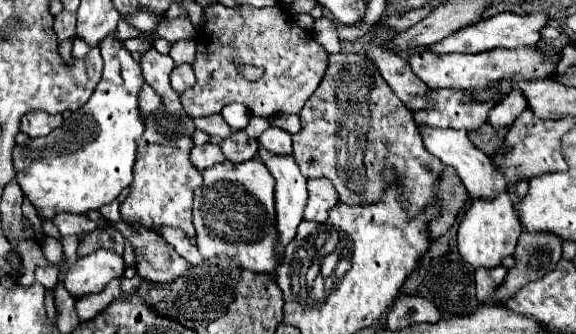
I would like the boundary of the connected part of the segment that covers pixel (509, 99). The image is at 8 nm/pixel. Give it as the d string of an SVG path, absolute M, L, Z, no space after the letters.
M514 89L492 107L492 111L488 113L488 123L492 127L512 127L512 123L516 121L516 115L520 115L524 107L526 107L526 99L518 89Z

